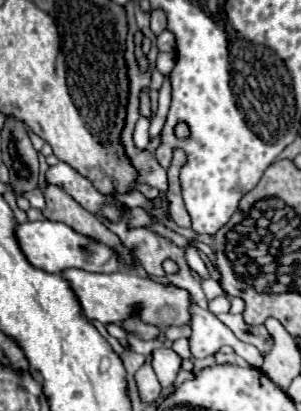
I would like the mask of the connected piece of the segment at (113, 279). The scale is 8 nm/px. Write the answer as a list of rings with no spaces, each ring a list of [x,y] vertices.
[[[65,269],[63,279],[71,285],[81,311],[87,319],[97,319],[101,323],[121,323],[129,317],[131,307],[141,307],[141,317],[153,325],[187,325],[189,323],[189,303],[191,297],[185,289],[165,287],[149,279],[141,279],[137,273],[115,271],[115,273],[89,273],[81,269]]]

